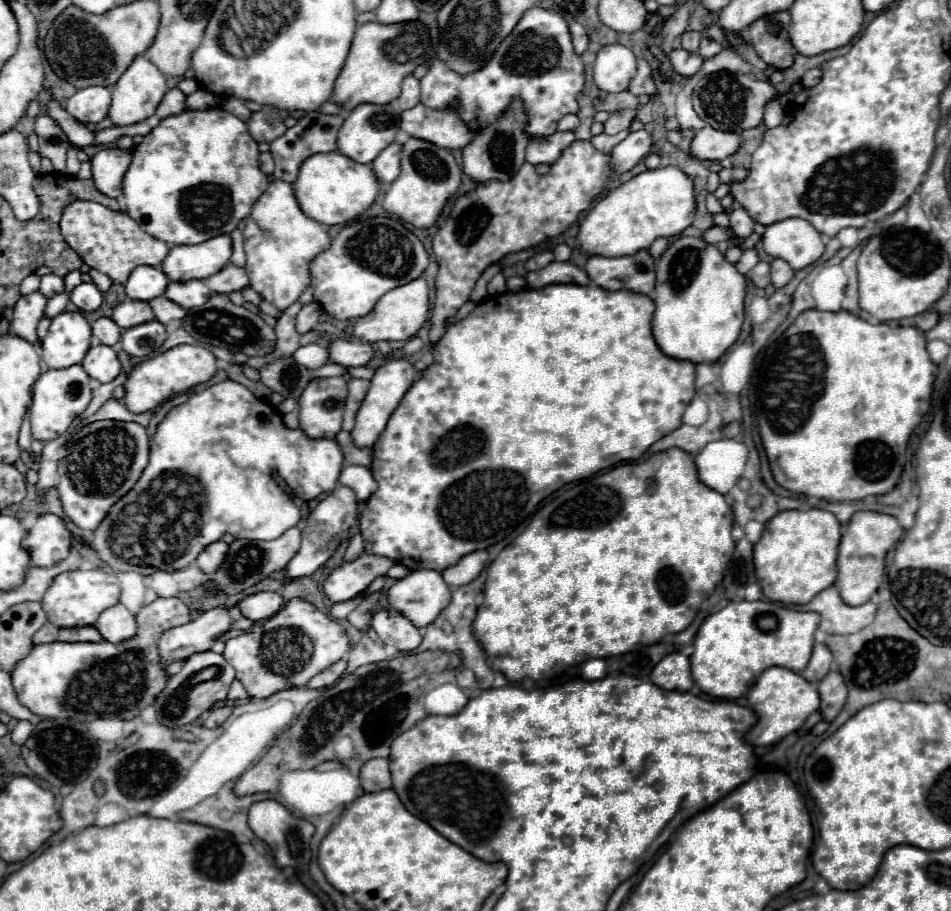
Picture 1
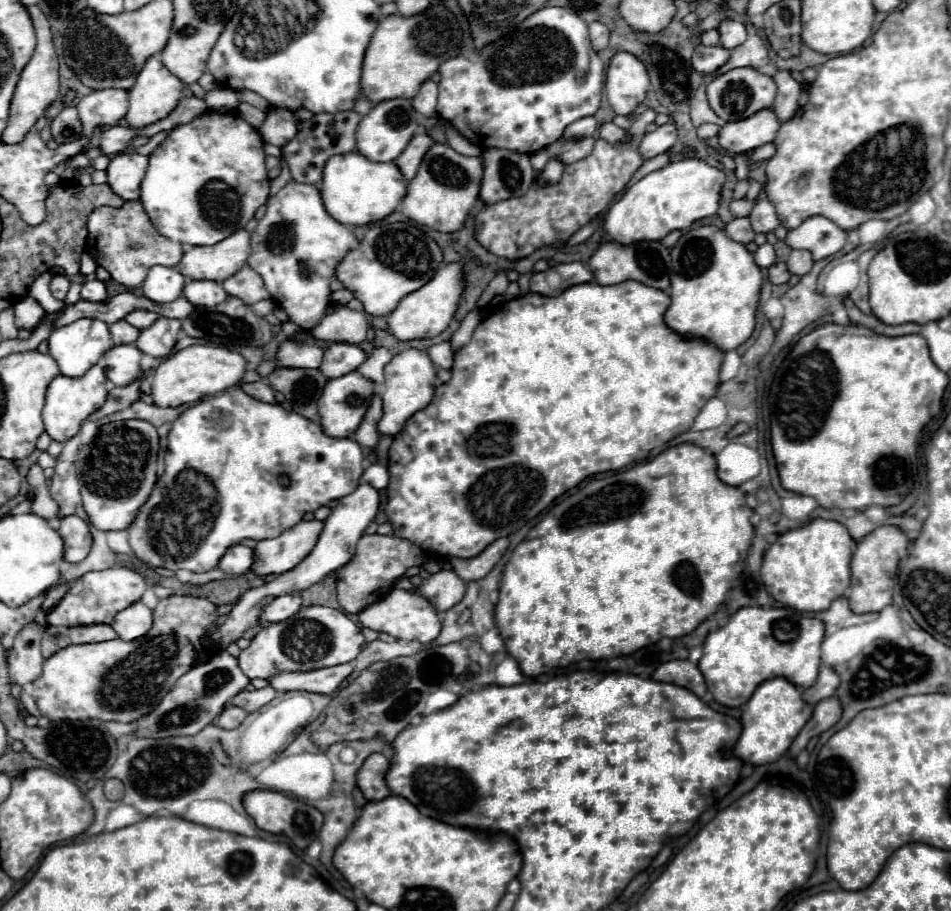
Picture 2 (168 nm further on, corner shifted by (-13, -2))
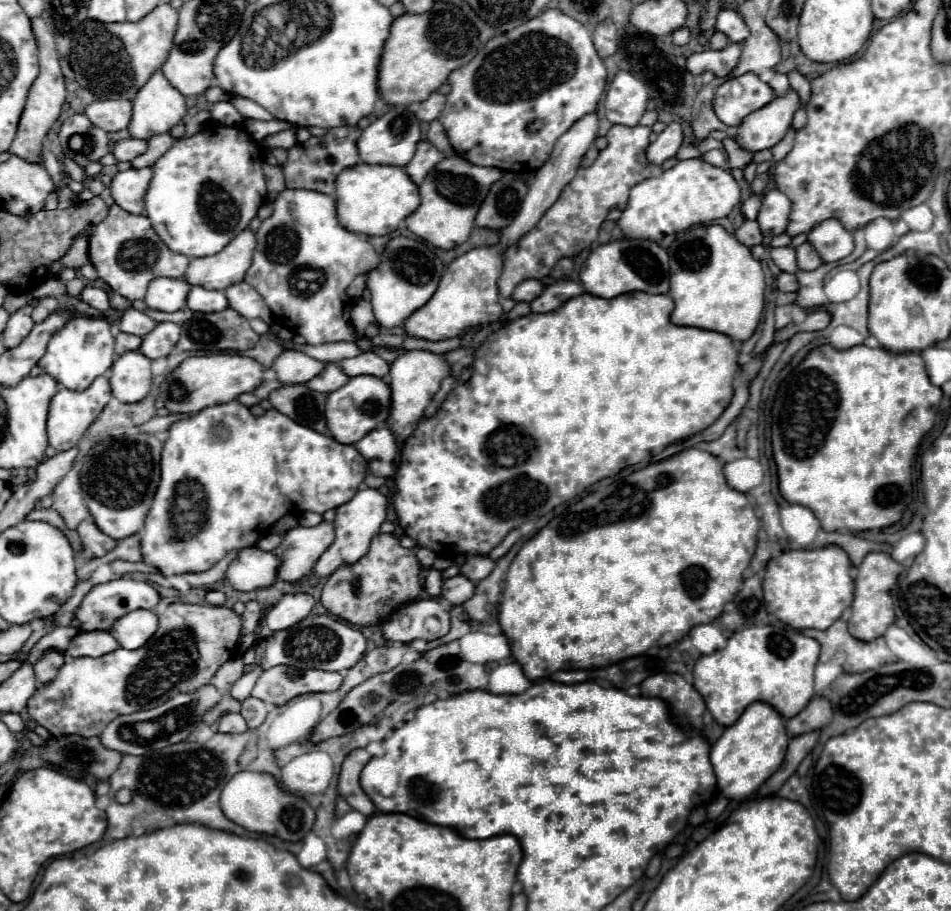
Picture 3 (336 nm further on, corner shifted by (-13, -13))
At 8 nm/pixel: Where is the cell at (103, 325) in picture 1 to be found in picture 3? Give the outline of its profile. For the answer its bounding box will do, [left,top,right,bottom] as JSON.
[116,332,142,356]

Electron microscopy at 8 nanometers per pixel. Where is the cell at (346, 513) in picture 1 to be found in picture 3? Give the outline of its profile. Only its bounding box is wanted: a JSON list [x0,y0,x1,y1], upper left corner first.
[302,488,388,586]

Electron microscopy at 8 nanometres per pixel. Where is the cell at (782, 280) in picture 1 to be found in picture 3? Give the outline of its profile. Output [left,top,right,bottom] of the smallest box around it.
[796,242,822,272]

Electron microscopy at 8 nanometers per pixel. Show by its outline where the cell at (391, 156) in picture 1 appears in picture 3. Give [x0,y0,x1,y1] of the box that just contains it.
[404,142,442,184]

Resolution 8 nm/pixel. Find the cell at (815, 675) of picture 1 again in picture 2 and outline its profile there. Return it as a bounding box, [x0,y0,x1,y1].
[802,665,840,707]

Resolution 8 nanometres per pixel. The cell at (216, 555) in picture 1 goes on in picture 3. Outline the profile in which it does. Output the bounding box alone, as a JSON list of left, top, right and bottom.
[226,548,278,590]

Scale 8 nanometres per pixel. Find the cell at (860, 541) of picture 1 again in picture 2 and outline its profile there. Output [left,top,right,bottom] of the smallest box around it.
[850,525,908,613]

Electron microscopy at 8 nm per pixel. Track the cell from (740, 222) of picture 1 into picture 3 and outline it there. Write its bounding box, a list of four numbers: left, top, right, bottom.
[758,190,790,238]

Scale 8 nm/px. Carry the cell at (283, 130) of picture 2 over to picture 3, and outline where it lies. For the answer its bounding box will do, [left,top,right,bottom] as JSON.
[264,130,296,150]

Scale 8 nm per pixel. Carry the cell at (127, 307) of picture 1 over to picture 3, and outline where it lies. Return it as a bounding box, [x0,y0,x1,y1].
[120,308,156,336]

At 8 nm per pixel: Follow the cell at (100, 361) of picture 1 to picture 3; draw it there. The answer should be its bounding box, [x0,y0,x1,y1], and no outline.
[110,350,152,402]

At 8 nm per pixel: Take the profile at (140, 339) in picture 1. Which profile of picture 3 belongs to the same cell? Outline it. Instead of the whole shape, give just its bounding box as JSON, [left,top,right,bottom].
[140,322,180,360]

